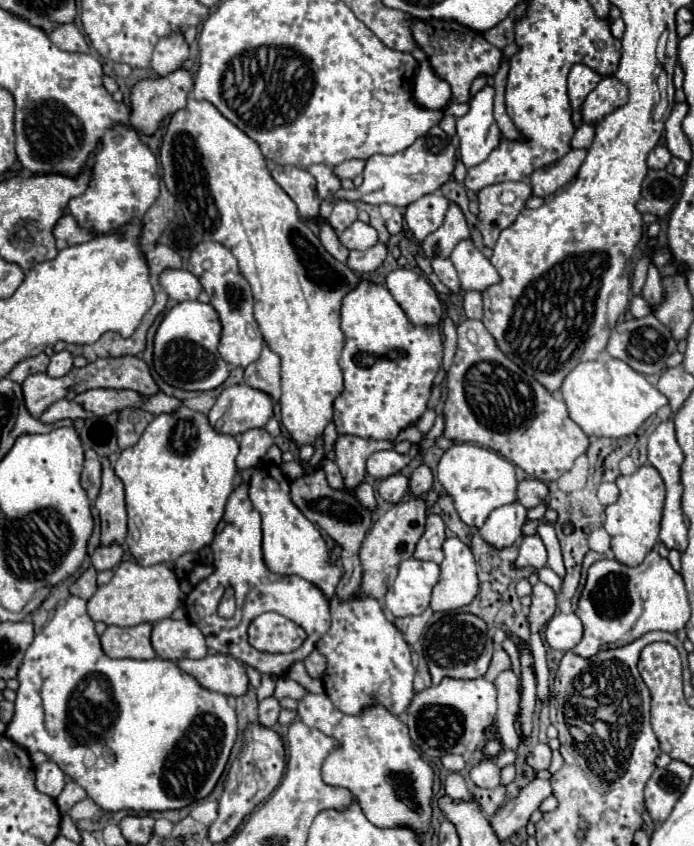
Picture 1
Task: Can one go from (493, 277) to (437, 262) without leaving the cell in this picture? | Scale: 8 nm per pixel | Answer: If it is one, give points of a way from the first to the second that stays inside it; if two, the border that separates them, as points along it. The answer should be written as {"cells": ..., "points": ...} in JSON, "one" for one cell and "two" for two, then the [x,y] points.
{"cells":"two","points":[[449,258],[450,261],[452,261],[452,263],[454,264],[454,267],[456,268],[462,292]]}

